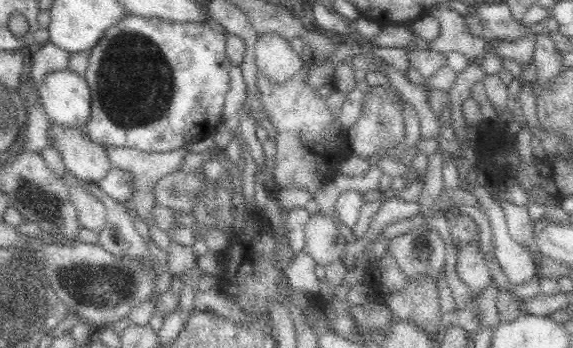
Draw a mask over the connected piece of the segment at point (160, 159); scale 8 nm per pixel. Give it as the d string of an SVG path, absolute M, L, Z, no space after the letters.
M183 147L173 152L165 153L147 153L140 150L132 150L131 148L108 148L106 149L106 154L110 161L110 169L121 169L126 172L131 172L131 175L135 177L135 181L137 181L137 191L139 192L135 194L135 200L132 200L132 207L135 207L137 214L143 219L145 225L147 225L148 238L151 238L157 246L160 246L167 252L170 238L167 237L165 232L155 223L152 185L159 180L159 178L181 170L189 151Z

